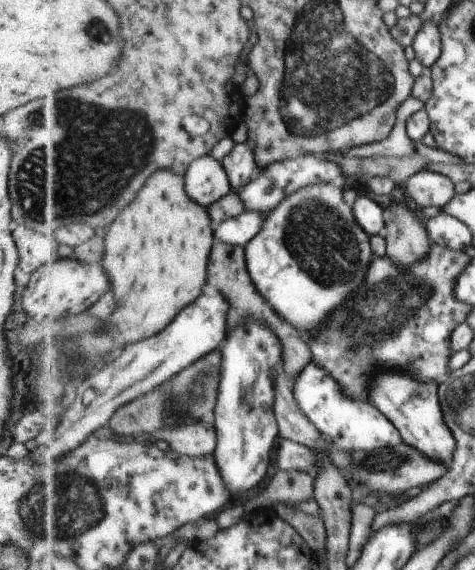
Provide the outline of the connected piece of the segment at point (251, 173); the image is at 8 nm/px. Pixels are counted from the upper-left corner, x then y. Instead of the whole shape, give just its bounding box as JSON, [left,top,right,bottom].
[221,142,260,193]

